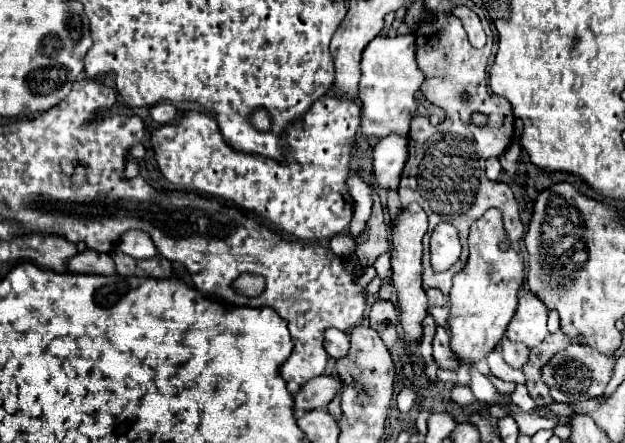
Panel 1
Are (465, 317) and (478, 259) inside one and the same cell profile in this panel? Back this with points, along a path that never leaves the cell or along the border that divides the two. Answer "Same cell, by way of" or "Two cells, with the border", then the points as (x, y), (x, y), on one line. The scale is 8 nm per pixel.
Same cell, by way of (478, 288)

